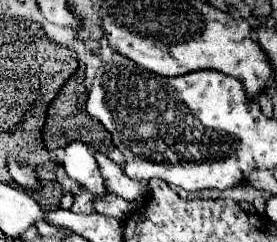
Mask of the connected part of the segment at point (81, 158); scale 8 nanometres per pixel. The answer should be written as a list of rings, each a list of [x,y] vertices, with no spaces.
[[[72,142],[70,146],[66,146],[62,166],[64,166],[66,174],[72,180],[76,180],[78,184],[86,186],[88,190],[96,192],[98,196],[108,194],[108,190],[104,188],[104,180],[98,172],[94,154],[90,152],[90,148],[84,142]]]

